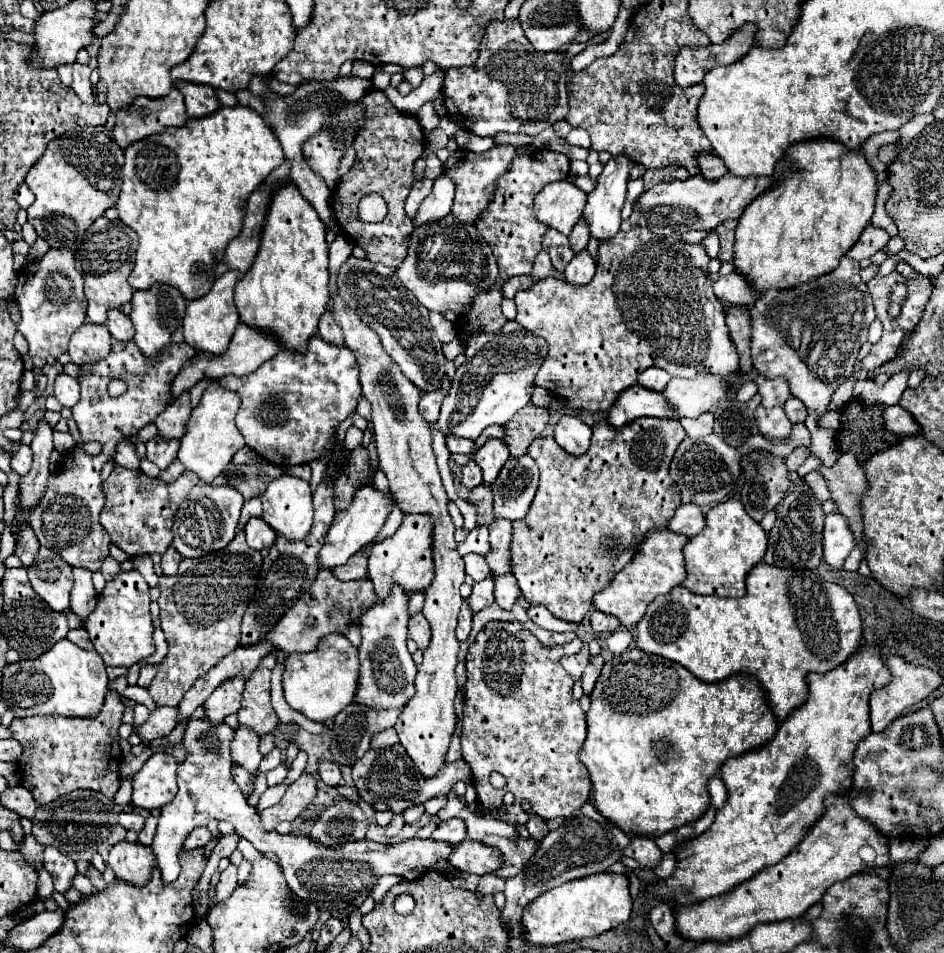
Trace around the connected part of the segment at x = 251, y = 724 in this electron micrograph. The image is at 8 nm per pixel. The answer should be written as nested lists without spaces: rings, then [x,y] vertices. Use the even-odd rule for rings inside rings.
[[[266,656],[246,680],[242,692],[242,708],[238,710],[238,720],[242,726],[252,728],[258,736],[274,732],[278,724],[278,720],[274,722],[276,714],[270,706],[270,676],[274,666],[276,656]]]

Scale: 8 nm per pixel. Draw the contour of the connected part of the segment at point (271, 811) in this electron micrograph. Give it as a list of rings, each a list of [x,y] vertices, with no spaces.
[[[304,772],[296,782],[292,782],[286,788],[286,794],[282,796],[282,800],[276,806],[272,806],[260,814],[264,832],[272,832],[284,820],[288,820],[288,822],[294,820],[314,800],[314,796],[316,796],[316,780]]]

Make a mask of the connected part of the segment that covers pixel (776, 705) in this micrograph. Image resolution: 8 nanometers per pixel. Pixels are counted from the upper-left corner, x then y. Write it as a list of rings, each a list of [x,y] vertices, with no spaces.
[[[760,562],[758,566],[754,566],[754,570],[748,574],[746,578],[746,596],[742,598],[720,598],[720,596],[698,596],[690,590],[686,590],[684,586],[676,586],[672,588],[668,594],[664,596],[658,596],[646,610],[644,618],[638,622],[636,626],[638,630],[638,640],[636,640],[636,646],[644,652],[650,652],[650,654],[660,654],[668,660],[674,660],[678,664],[682,664],[686,670],[690,670],[698,680],[702,682],[720,682],[720,680],[726,680],[728,676],[734,676],[734,674],[748,674],[748,676],[756,676],[760,686],[768,692],[766,698],[768,698],[768,704],[770,704],[770,710],[772,714],[776,716],[778,722],[784,722],[784,718],[796,710],[798,706],[802,706],[804,700],[808,700],[808,682],[806,682],[806,676],[810,672],[818,672],[818,674],[824,674],[824,672],[830,672],[834,670],[836,666],[842,666],[854,652],[858,652],[858,648],[862,646],[862,622],[860,622],[860,614],[858,614],[858,608],[854,604],[854,598],[842,588],[842,586],[836,586],[836,584],[830,584],[826,580],[822,580],[822,576],[818,576],[816,572],[810,572],[810,570],[804,570],[804,572],[796,572],[796,570],[782,570],[782,568],[774,568],[774,566],[768,566],[764,562]]]

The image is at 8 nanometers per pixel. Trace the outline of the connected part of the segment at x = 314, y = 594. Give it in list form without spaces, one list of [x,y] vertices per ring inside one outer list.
[[[320,570],[318,578],[310,586],[310,592],[304,594],[302,602],[296,602],[284,618],[274,626],[274,632],[268,634],[268,642],[274,642],[284,652],[312,652],[318,648],[320,640],[328,634],[344,634],[348,626],[360,624],[360,614],[364,608],[374,606],[376,594],[368,578],[354,582],[340,582],[330,570]]]

